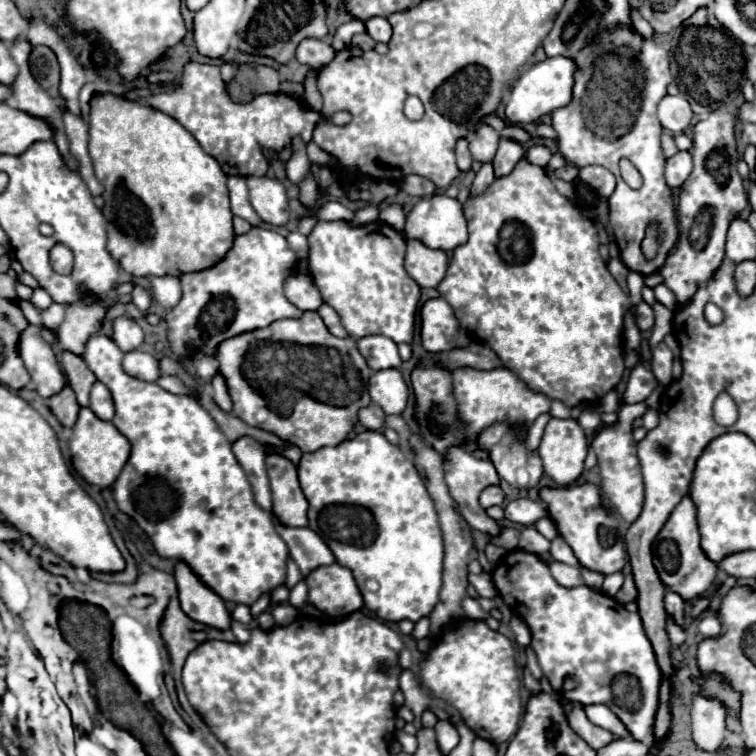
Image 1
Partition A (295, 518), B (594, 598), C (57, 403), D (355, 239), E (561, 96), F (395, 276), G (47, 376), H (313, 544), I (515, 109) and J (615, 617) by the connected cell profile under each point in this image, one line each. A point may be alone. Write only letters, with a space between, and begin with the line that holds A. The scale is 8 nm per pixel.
A
B J
C
D F
E I
G
H

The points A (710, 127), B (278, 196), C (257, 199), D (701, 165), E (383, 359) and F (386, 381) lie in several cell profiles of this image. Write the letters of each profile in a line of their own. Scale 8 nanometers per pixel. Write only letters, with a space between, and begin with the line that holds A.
A D
B C
E
F

